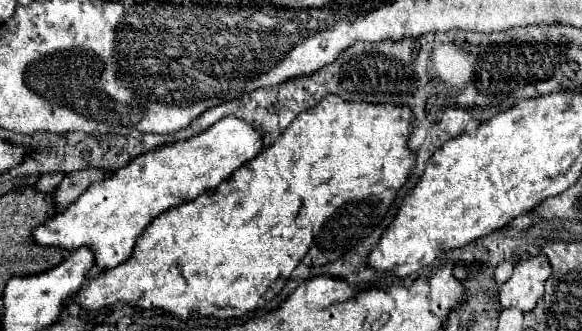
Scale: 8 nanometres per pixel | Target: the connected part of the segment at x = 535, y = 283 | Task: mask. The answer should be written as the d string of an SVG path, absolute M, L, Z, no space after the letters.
M540 253L524 263L516 263L512 277L500 287L498 301L502 307L532 311L544 293L544 281L550 277L550 265Z

